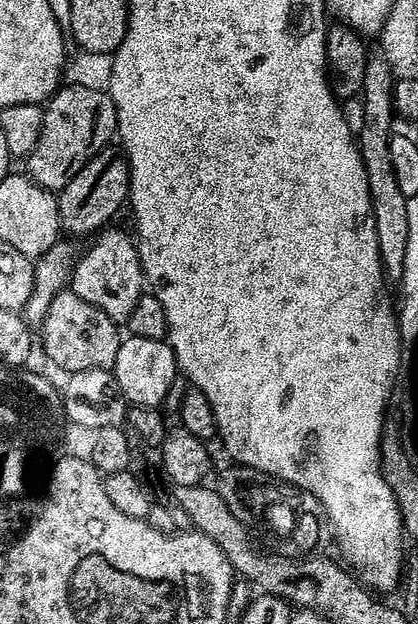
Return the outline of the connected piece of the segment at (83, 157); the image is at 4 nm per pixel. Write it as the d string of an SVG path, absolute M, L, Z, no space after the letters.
M63 84L53 97L45 102L44 123L36 147L25 158L25 172L41 189L63 189L94 156L111 144L118 128L114 101L106 91Z

